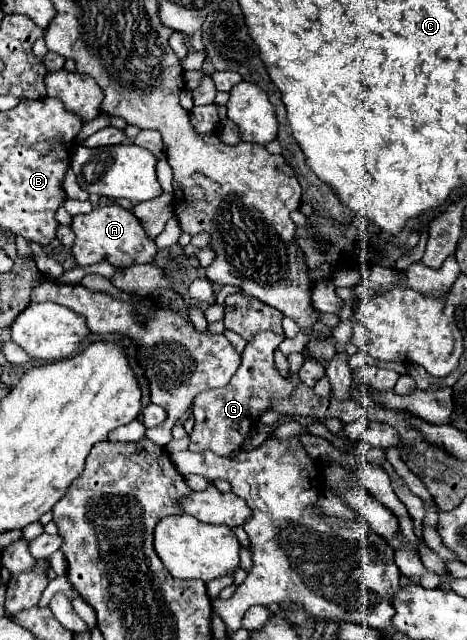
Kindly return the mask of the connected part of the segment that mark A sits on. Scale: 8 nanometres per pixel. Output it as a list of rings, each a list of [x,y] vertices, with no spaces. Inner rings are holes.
[[[121,205],[111,207],[93,207],[87,215],[75,215],[71,229],[75,233],[75,241],[71,247],[71,257],[75,259],[75,265],[87,267],[99,261],[109,261],[113,267],[129,267],[133,263],[151,263],[157,255],[157,247],[153,239],[149,239],[143,233],[143,227],[139,219],[125,211]]]

